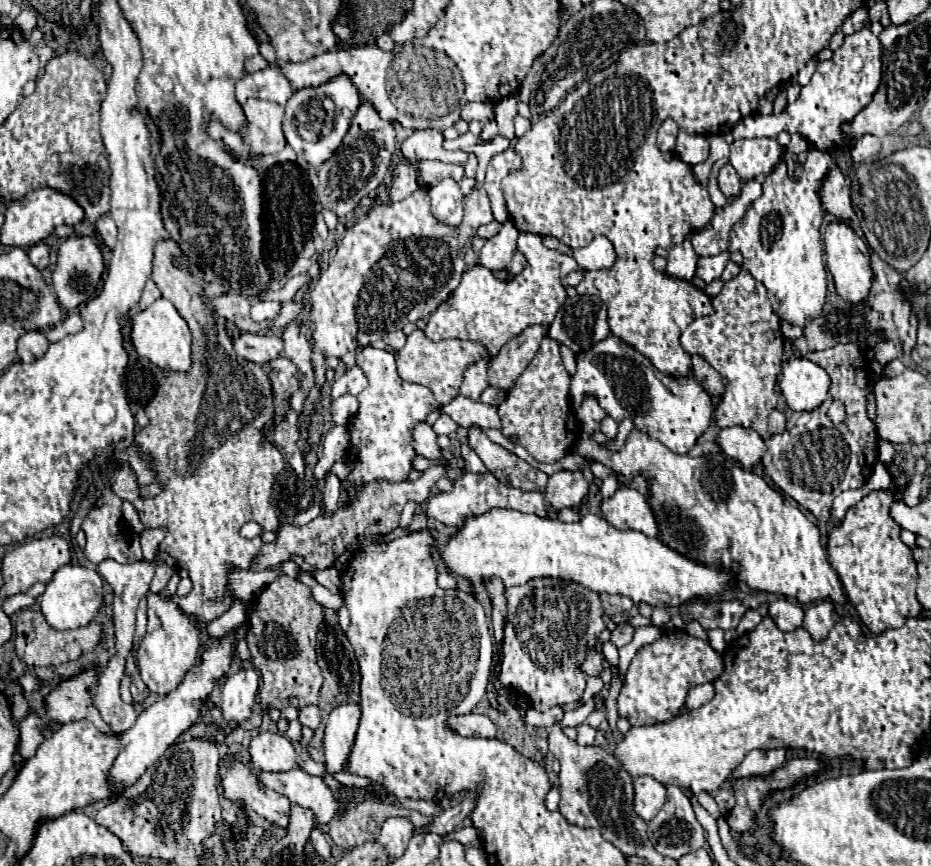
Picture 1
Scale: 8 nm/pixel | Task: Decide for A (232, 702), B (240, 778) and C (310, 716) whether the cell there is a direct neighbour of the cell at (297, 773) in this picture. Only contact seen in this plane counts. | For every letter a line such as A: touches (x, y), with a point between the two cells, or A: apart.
A: apart
B: touches (274, 790)
C: apart

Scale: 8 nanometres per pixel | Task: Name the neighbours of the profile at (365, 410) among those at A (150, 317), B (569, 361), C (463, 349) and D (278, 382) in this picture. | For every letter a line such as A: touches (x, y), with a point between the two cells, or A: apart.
A: apart
B: apart
C: touches (414, 383)
D: apart

